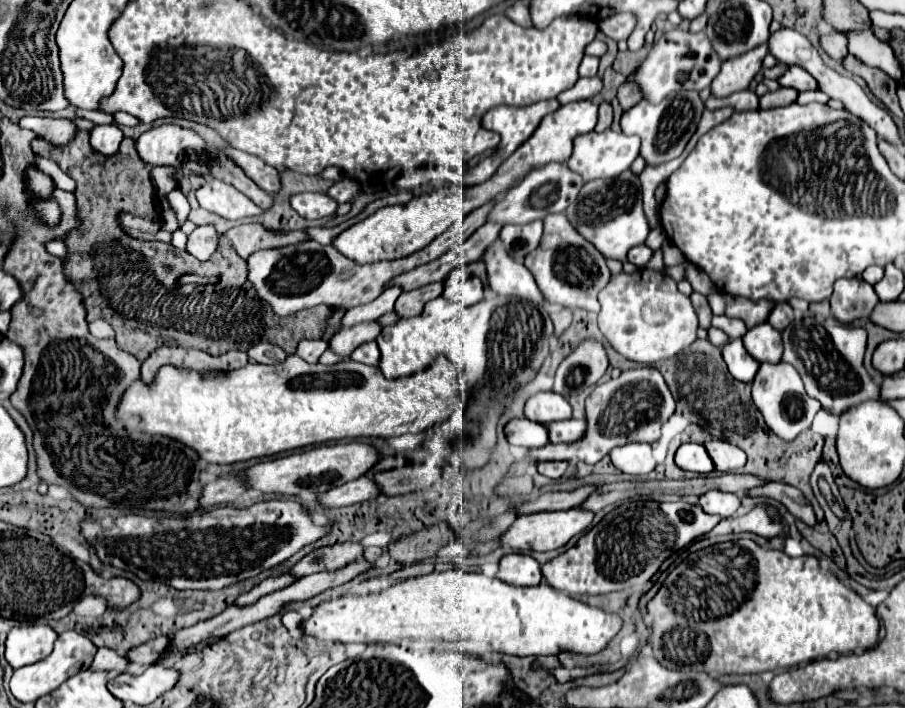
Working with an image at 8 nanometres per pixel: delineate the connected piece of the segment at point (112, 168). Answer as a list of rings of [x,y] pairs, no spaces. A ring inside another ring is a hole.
[[[77,131],[77,135],[63,147],[53,147],[47,141],[37,137],[33,141],[33,151],[37,155],[47,157],[47,159],[55,159],[55,163],[77,183],[73,195],[77,199],[79,227],[71,229],[67,233],[67,237],[63,239],[67,245],[67,257],[63,259],[63,271],[65,271],[65,277],[69,281],[73,281],[75,289],[83,295],[87,321],[95,321],[95,319],[103,317],[115,329],[117,345],[123,351],[129,351],[139,361],[143,361],[153,349],[161,347],[161,345],[193,347],[193,349],[207,351],[209,355],[221,355],[231,349],[247,351],[249,347],[253,347],[259,341],[269,341],[269,343],[279,345],[285,353],[287,351],[293,353],[293,347],[297,341],[323,337],[329,317],[333,313],[331,307],[317,305],[317,307],[303,309],[303,311],[289,315],[289,317],[277,317],[273,313],[273,309],[269,307],[269,303],[259,299],[253,285],[249,285],[247,261],[237,257],[233,251],[225,253],[225,255],[215,253],[215,257],[211,257],[209,261],[199,263],[193,257],[190,259],[190,254],[186,250],[175,253],[175,249],[171,245],[167,245],[167,251],[161,255],[159,255],[159,251],[157,253],[147,251],[147,245],[143,249],[143,241],[133,239],[131,235],[127,235],[121,229],[121,225],[117,223],[117,215],[121,211],[129,211],[131,215],[137,215],[137,217],[143,217],[143,219],[149,219],[155,223],[159,221],[157,195],[155,195],[153,183],[149,179],[151,165],[141,161],[133,139],[123,139],[119,151],[111,157],[105,157],[105,155],[91,149],[87,131]],[[187,273],[203,275],[207,279],[215,277],[215,283],[199,283],[199,285],[183,283],[181,277]]]

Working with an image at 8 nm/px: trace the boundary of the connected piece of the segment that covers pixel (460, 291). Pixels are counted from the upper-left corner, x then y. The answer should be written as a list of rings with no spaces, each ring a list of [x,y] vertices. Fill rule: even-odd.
[[[455,269],[445,279],[443,297],[453,303],[471,307],[483,299],[483,283],[479,277],[469,275],[465,269]]]

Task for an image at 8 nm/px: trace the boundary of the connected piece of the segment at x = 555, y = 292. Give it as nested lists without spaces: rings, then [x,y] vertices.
[[[553,213],[545,217],[545,233],[541,245],[525,257],[527,269],[533,273],[537,287],[549,303],[563,307],[579,307],[587,311],[599,311],[597,293],[609,283],[611,271],[607,259],[569,223],[565,213]]]

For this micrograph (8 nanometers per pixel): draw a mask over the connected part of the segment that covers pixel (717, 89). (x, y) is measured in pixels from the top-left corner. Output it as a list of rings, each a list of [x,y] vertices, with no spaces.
[[[763,43],[757,49],[751,49],[739,57],[723,61],[721,73],[711,83],[713,95],[715,97],[729,97],[729,93],[747,89],[751,79],[759,73],[763,57],[767,53],[769,53],[769,47],[767,47],[767,43]]]

